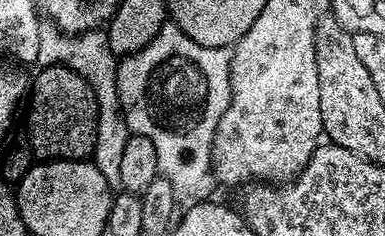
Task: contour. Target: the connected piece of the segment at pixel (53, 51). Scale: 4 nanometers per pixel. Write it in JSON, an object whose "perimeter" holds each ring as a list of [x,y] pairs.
{"perimeter":[[[56,26],[44,27],[40,30],[40,51],[45,62],[65,65],[86,79],[88,86],[95,93],[95,145],[100,145],[100,161],[92,162],[96,166],[99,163],[118,163],[118,166],[120,166],[122,164],[123,148],[126,147],[126,139],[131,136],[131,133],[128,130],[128,124],[125,121],[125,115],[121,109],[120,96],[117,93],[117,67],[119,62],[117,56],[108,45],[107,34],[100,29],[88,30],[85,33],[64,34]]]}

